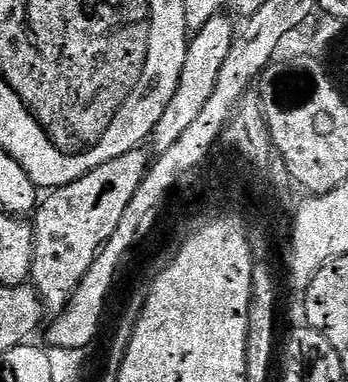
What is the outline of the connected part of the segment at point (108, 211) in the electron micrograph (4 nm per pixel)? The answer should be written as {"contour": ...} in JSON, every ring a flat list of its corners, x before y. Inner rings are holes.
{"contour":[[141,148,111,162,103,162,83,178,62,188,52,189,40,201,32,217,33,261,29,267,31,283,41,295,44,311,56,314,65,309,75,294,79,282,91,270,91,262,101,253,101,247,115,234,115,226,123,219,123,210,135,198,135,190,147,179,151,156]]}

